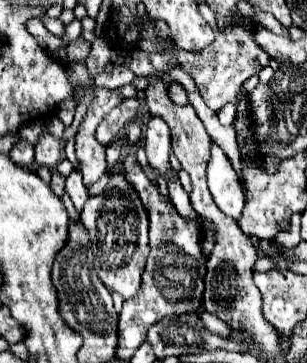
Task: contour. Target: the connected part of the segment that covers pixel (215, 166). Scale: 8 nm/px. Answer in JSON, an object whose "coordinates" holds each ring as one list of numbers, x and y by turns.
{"coordinates":[[216,144,212,146,212,158,208,164,208,188,216,206,226,216,238,220,244,208,244,194,228,156]]}

